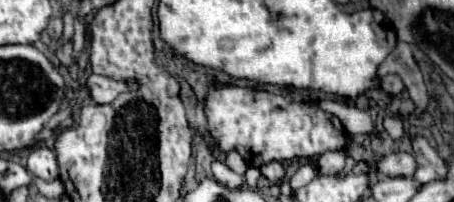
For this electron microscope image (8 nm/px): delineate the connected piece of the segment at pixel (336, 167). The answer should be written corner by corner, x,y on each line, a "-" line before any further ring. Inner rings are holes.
327,151
319,157
317,161
317,169
321,175
331,175
331,173
341,173
343,167
345,167
345,157
347,153
345,151

